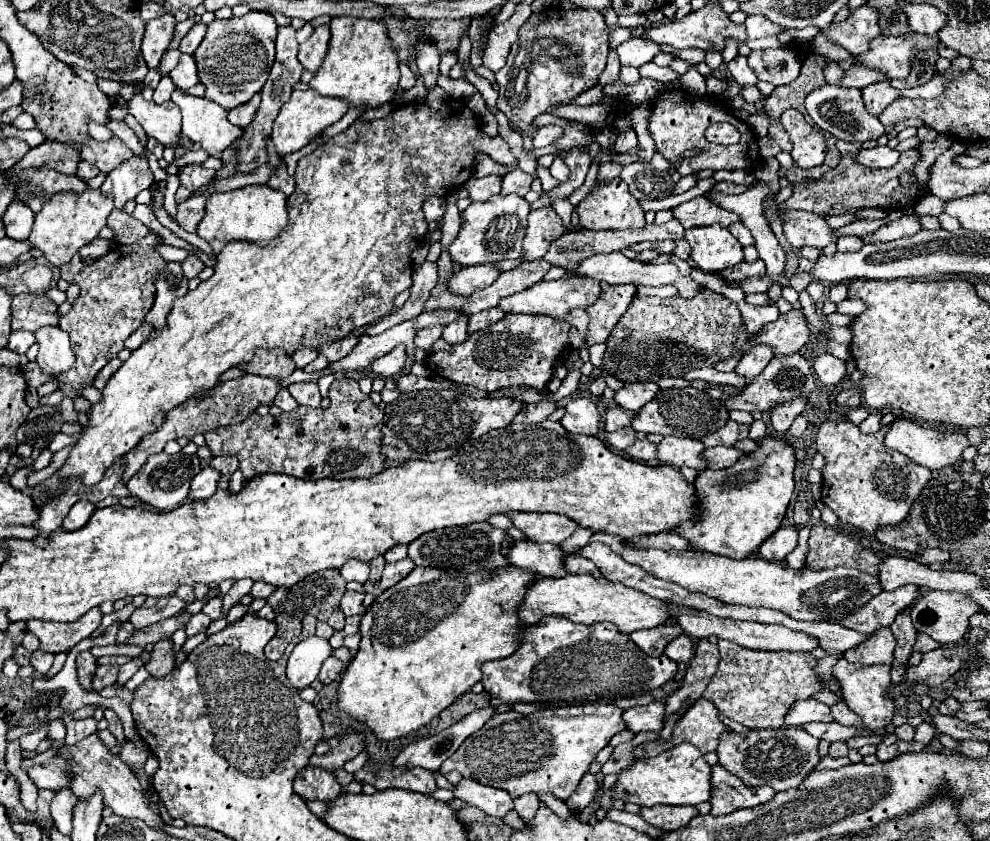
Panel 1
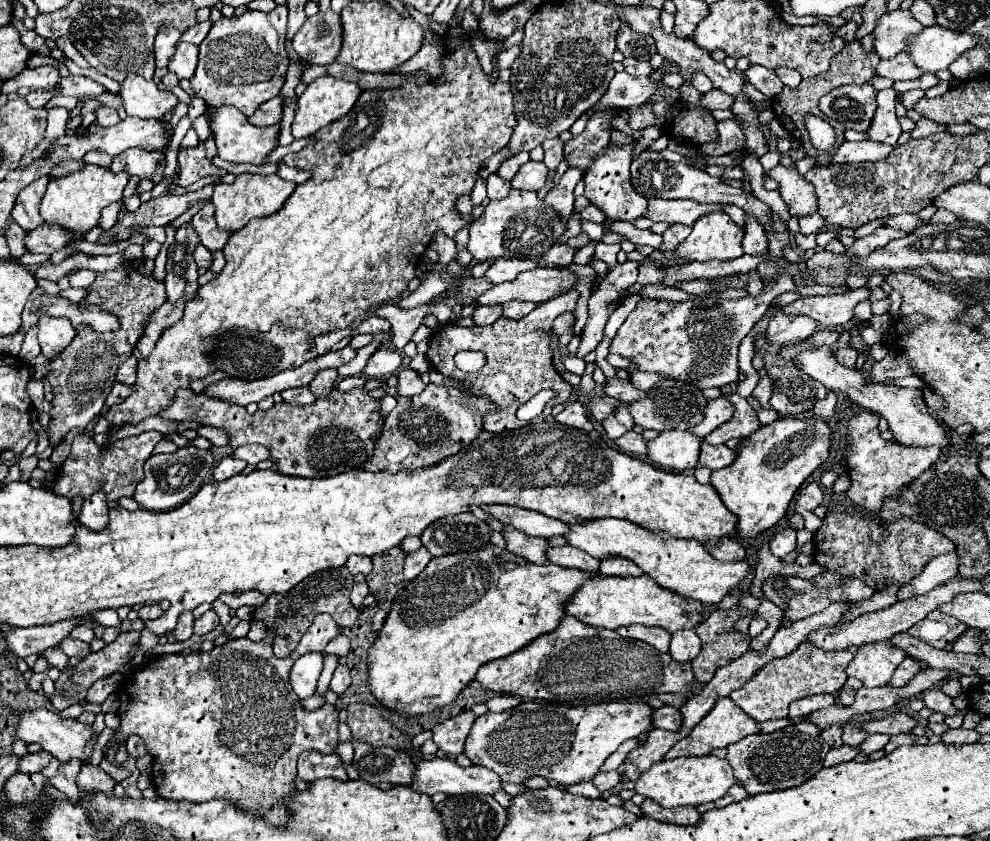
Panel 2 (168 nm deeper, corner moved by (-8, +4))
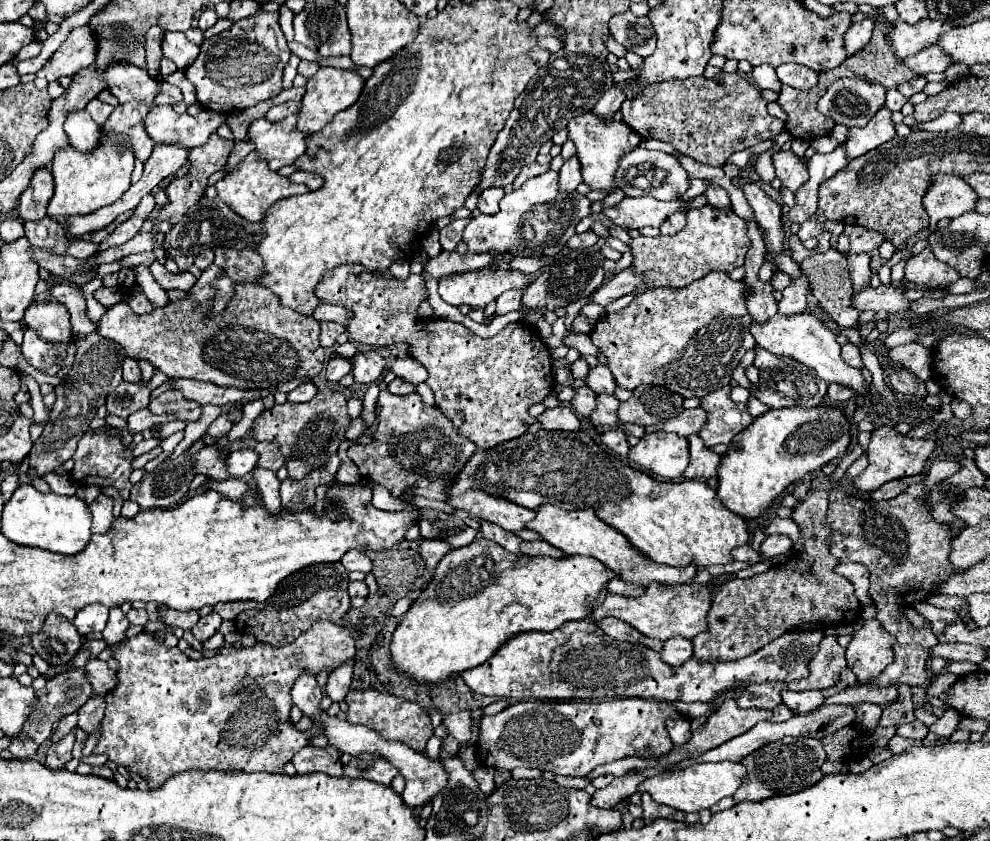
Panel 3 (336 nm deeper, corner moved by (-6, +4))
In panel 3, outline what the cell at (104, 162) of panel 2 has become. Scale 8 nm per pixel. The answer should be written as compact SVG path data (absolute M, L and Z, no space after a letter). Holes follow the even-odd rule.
M79 111L79 113L71 113L71 117L67 117L65 121L65 133L69 137L69 143L79 149L79 151L91 151L99 145L99 125L91 119L91 115L87 111Z

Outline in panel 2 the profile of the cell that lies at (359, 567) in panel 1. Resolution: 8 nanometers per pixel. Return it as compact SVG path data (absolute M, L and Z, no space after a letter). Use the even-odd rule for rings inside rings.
M351 555L345 563L345 567L349 569L351 575L357 575L357 573L363 573L363 575L369 575L371 571L371 557L363 557L363 555Z

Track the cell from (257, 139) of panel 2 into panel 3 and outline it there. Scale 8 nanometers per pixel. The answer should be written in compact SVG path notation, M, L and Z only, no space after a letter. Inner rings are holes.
M297 115L285 117L279 123L257 119L249 127L249 139L255 143L257 153L273 171L293 165L307 149L307 133L297 129Z

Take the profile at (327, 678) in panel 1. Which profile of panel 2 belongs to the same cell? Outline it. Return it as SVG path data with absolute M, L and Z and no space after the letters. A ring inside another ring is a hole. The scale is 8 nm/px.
M337 665L335 673L333 673L333 679L331 679L331 689L337 695L341 695L349 687L349 683L351 683L351 675L349 675L347 665Z

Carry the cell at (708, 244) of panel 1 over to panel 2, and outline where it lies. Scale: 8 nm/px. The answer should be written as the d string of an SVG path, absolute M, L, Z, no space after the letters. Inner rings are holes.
M709 213L699 217L691 235L675 249L685 261L725 261L743 255L743 229L727 213Z

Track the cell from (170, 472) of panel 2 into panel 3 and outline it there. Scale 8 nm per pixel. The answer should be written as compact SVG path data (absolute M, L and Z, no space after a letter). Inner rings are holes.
M195 441L181 457L163 461L155 471L145 473L143 479L133 485L131 501L139 503L141 509L169 509L179 505L179 501L189 491L189 483L195 477L191 457L203 447L201 441Z

